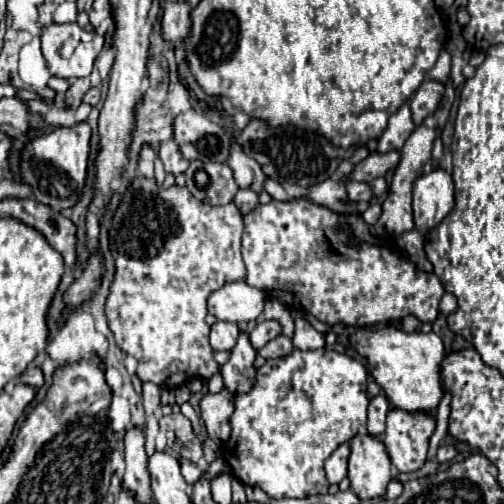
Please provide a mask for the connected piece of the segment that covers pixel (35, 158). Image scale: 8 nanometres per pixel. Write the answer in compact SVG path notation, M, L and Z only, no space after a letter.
M88 123L76 127L58 127L50 133L44 133L32 139L20 161L22 179L32 185L34 199L52 207L54 211L70 209L82 199L82 189L88 175L88 157L90 157L90 127Z

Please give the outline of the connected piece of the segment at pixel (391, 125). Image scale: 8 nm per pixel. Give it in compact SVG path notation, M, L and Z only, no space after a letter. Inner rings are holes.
M404 103L394 115L390 115L384 133L378 137L378 151L386 153L392 149L402 149L402 145L406 143L406 139L412 135L414 129L416 125L412 121L410 105Z

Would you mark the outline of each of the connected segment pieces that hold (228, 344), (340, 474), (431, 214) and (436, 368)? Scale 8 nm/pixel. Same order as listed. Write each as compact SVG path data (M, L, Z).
M216 321L210 331L210 345L214 351L230 351L240 335L240 327L236 323Z
M342 443L328 459L326 459L326 479L330 483L340 483L348 475L348 455L350 455L350 443Z
M436 167L414 181L414 221L420 233L436 227L454 207L452 175Z
M380 327L376 331L356 331L352 335L356 351L368 359L374 381L386 391L388 401L408 413L428 413L438 407L442 389L442 361L446 357L444 343L436 333L404 333L396 327Z

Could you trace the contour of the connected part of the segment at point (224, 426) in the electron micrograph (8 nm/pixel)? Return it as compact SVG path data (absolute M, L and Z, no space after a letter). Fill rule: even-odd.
M222 389L220 393L212 395L208 393L202 399L202 419L208 429L208 437L216 443L222 445L230 439L230 419L234 413L234 395Z

